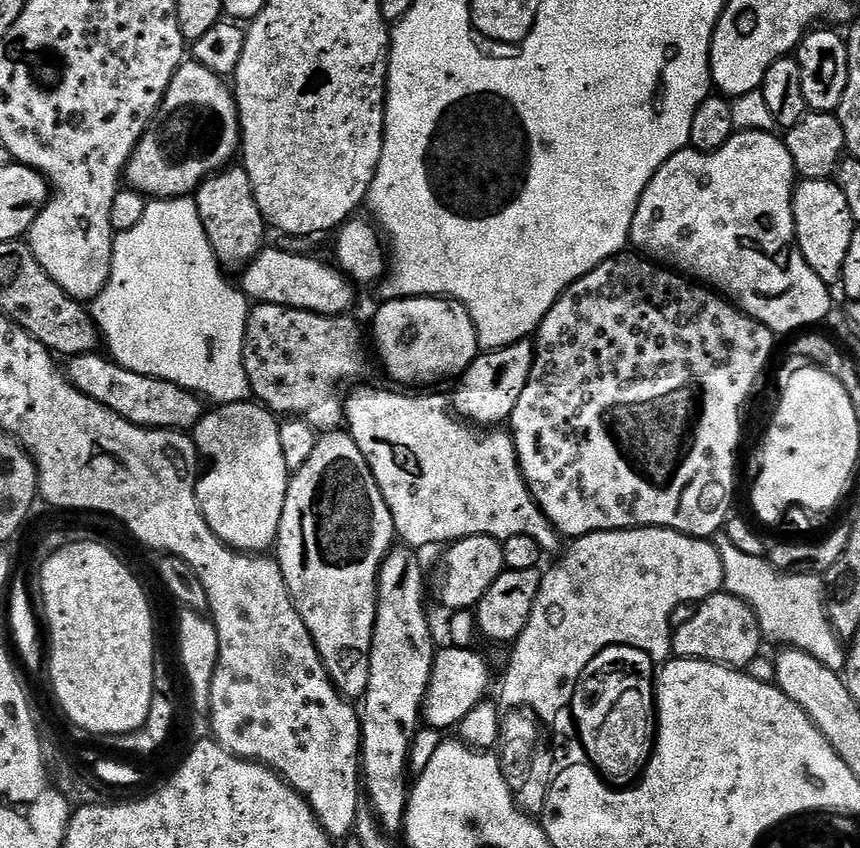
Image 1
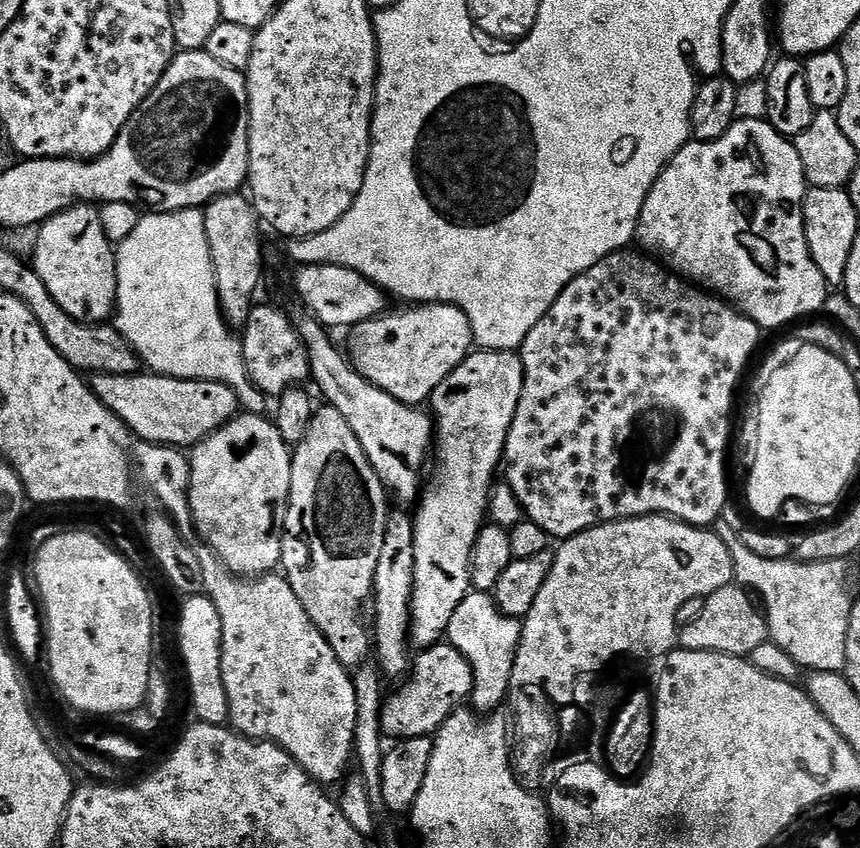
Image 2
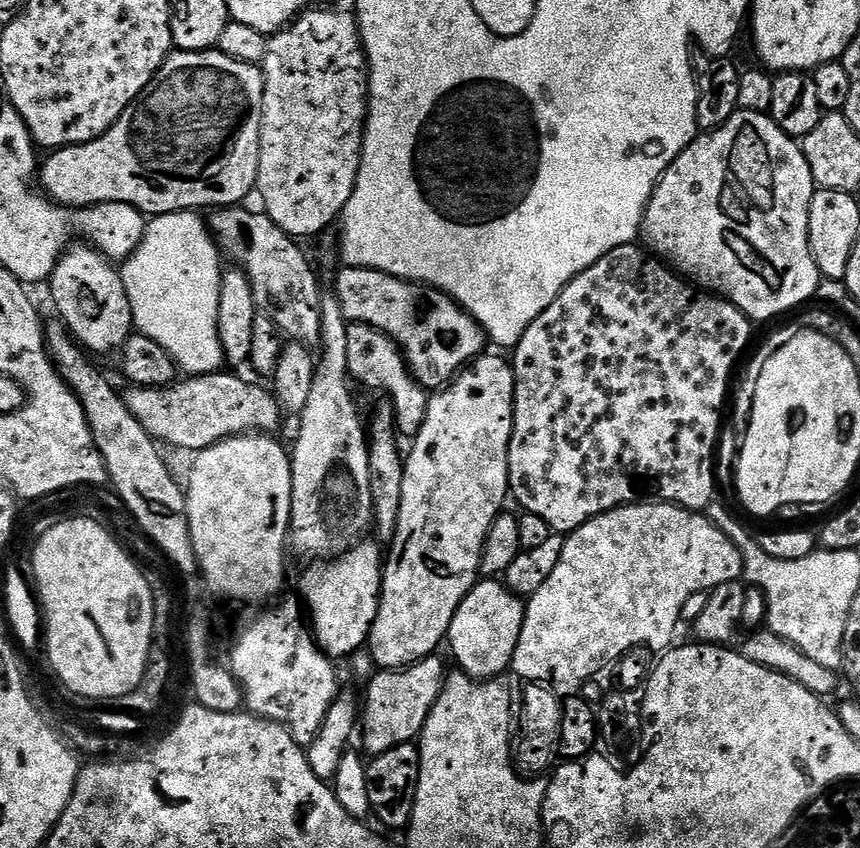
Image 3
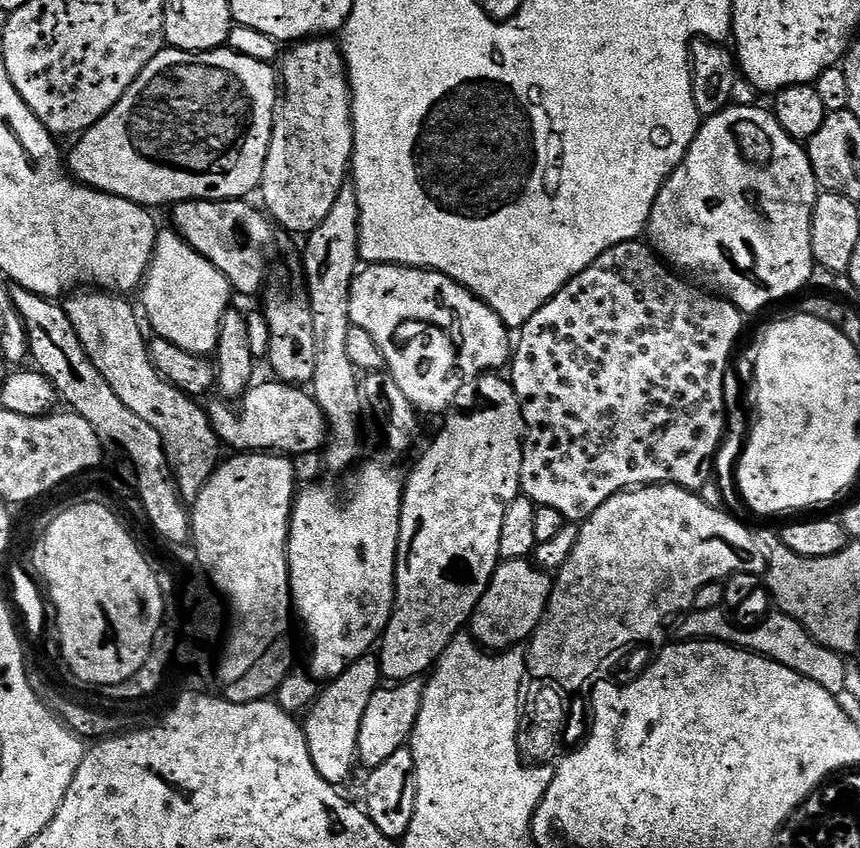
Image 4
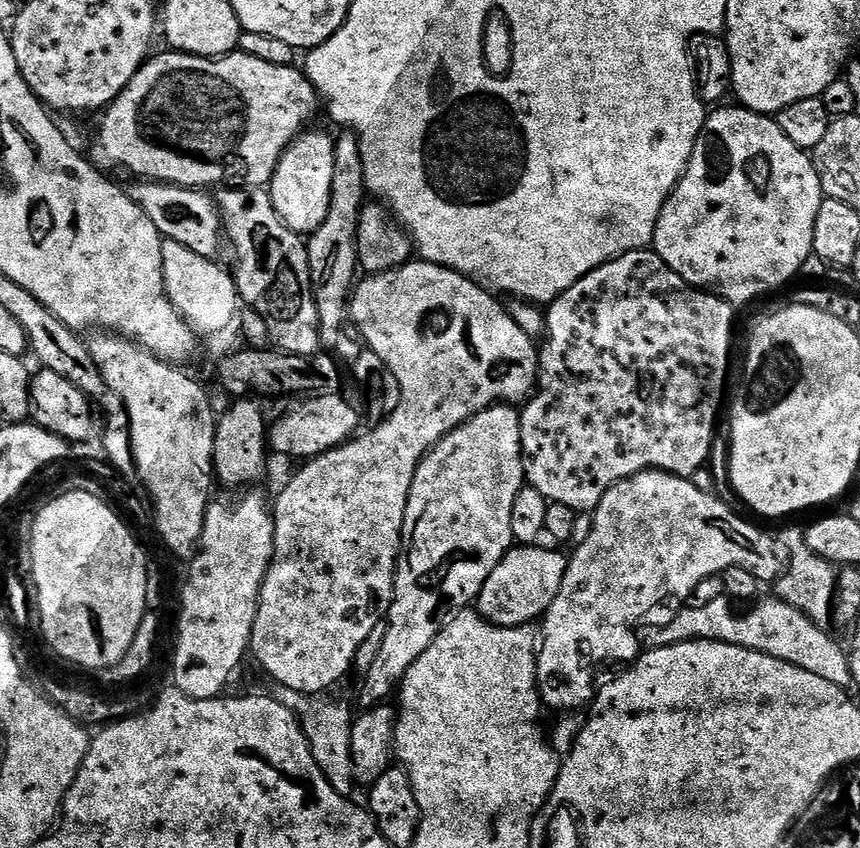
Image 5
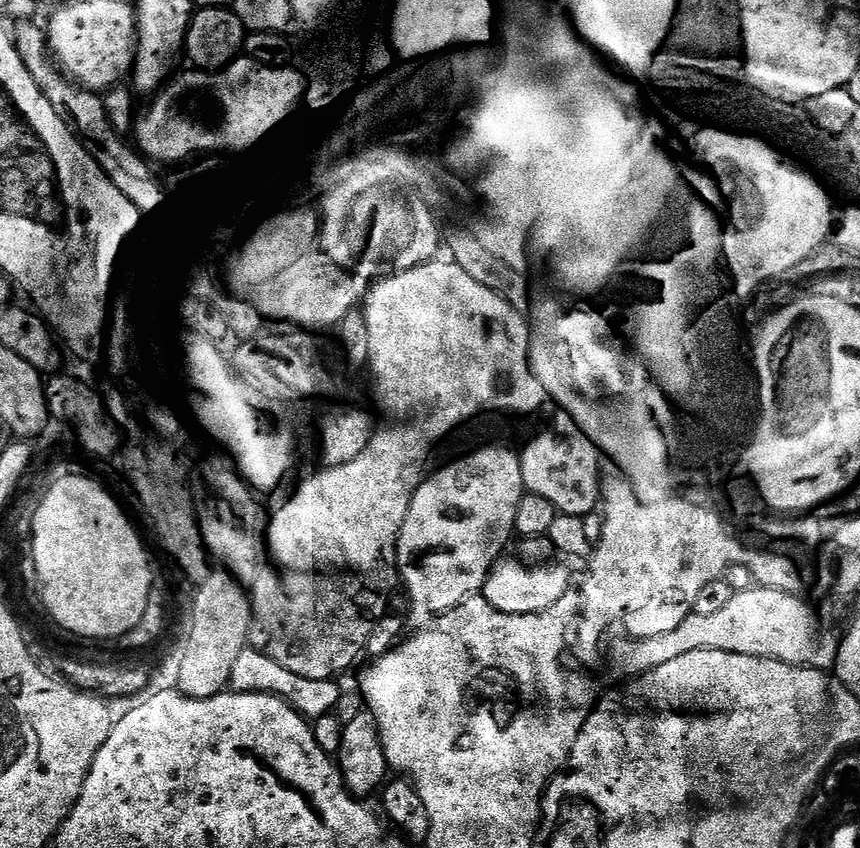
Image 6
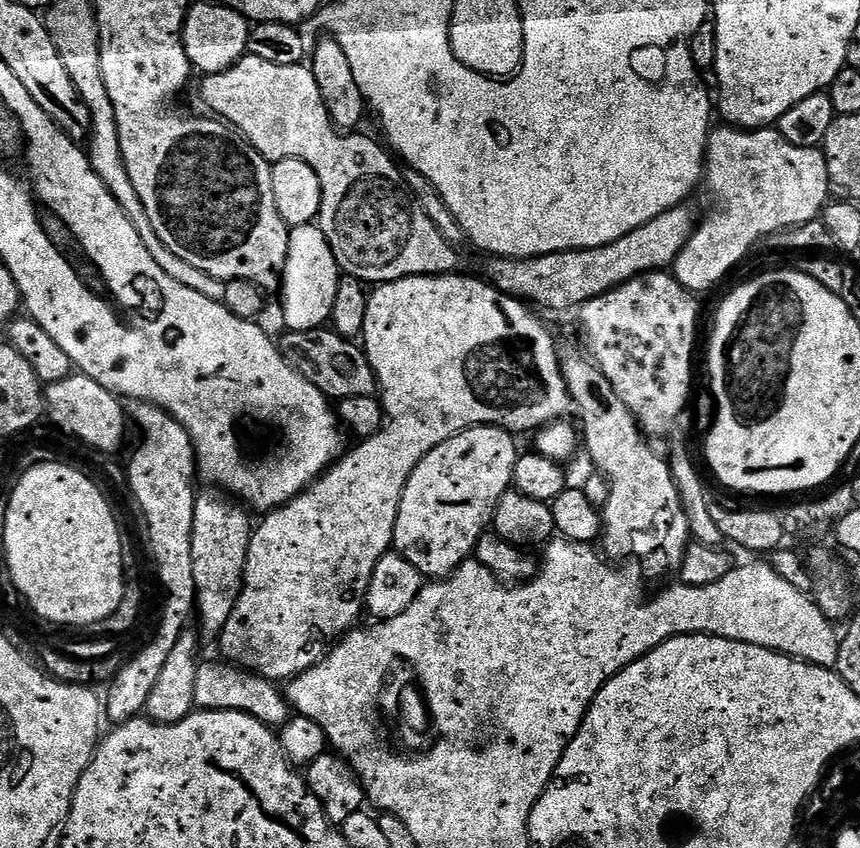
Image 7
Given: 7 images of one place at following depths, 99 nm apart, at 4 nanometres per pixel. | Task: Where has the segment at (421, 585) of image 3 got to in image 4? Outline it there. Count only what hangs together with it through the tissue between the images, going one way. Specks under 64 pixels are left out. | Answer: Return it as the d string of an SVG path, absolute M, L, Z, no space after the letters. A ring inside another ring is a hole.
M485 374L475 377L476 384L465 387L458 397L459 407L469 408L469 412L456 412L452 410L443 417L444 429L436 436L436 441L425 450L416 464L416 469L406 476L404 485L404 501L400 515L400 537L396 551L396 603L392 606L392 617L384 628L384 634L378 641L378 657L380 662L380 675L388 682L407 682L431 673L436 661L446 650L446 646L455 636L461 635L460 628L469 623L472 613L476 611L482 594L488 589L492 576L496 572L497 564L501 563L500 539L502 538L502 518L506 518L506 510L516 496L521 495L520 471L522 470L522 454L524 453L524 419L520 413L520 403L516 392L507 379L500 374Z

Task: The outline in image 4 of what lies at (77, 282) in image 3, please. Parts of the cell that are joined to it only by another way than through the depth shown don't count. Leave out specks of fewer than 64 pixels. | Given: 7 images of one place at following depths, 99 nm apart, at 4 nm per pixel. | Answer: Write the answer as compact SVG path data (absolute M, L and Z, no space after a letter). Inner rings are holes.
M76 290L63 301L62 307L70 318L70 326L74 326L74 330L78 334L78 342L82 342L90 362L94 362L94 366L98 366L98 374L102 374L102 378L106 378L106 382L110 382L114 394L118 394L118 398L122 398L122 402L126 406L130 406L130 410L134 410L134 414L138 414L138 418L142 418L142 422L146 422L150 426L154 426L154 430L158 430L164 454L168 458L169 469L181 497L188 502L195 501L196 495L202 491L204 484L210 479L218 464L216 433L212 430L212 422L208 418L207 411L203 407L200 409L196 405L199 403L193 397L178 390L160 377L158 370L152 364L152 359L148 356L149 341L144 340L144 332L140 329L141 317L138 312L138 317L136 317L135 310L124 300L127 299L121 295L103 290Z

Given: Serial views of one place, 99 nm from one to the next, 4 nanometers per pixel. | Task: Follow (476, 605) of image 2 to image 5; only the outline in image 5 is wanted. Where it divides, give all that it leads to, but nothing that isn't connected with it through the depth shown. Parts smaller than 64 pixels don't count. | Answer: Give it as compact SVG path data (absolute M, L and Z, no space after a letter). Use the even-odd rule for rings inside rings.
M540 547L509 548L502 562L494 566L494 574L486 578L486 586L482 586L478 597L478 611L491 624L497 624L499 628L523 628L531 625L539 621L554 602L554 598L558 598L562 578L566 578L569 557L552 548Z

